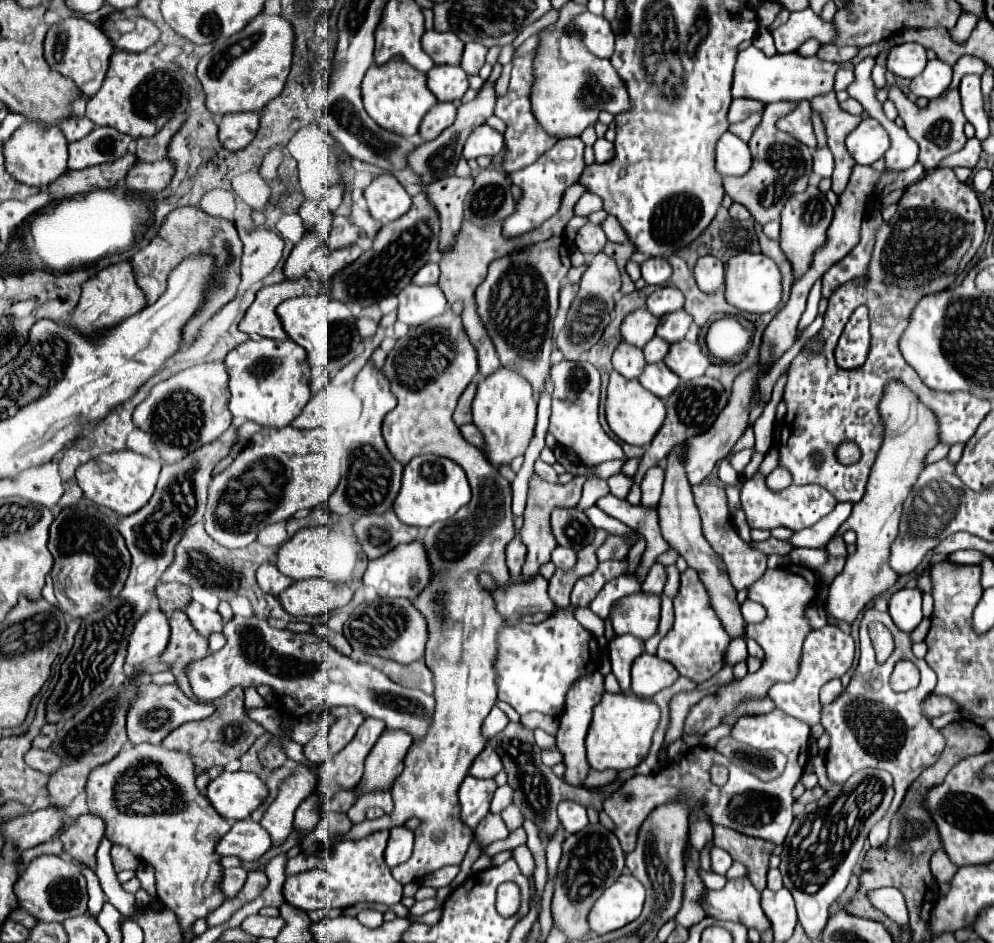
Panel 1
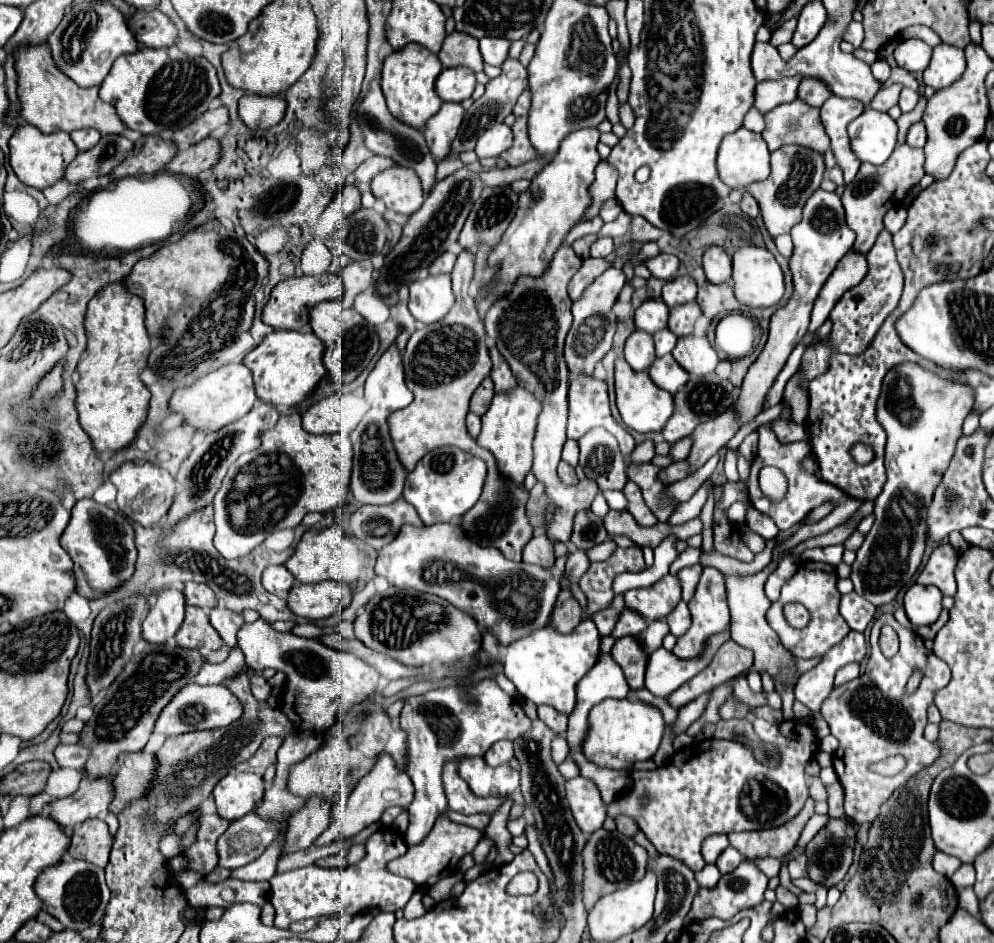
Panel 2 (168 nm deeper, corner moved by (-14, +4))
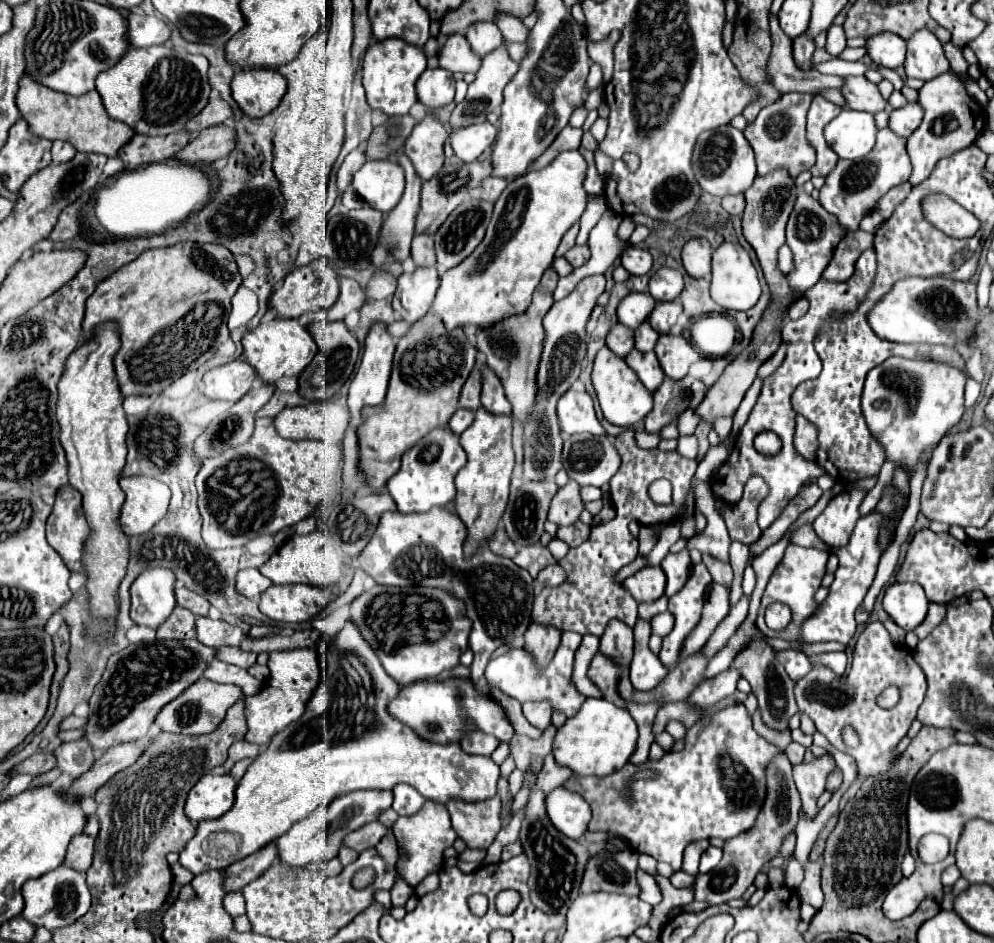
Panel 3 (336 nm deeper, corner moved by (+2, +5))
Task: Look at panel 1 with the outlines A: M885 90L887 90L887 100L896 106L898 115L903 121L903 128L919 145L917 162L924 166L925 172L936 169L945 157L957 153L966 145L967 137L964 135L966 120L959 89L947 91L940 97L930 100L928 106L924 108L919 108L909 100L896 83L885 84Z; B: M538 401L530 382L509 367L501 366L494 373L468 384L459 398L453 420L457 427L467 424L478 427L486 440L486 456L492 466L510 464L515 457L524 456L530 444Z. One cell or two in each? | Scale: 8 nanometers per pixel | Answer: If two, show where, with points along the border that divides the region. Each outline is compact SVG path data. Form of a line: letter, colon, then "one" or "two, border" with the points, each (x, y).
A: one
B: two, border (478, 379), (471, 402), (473, 423)

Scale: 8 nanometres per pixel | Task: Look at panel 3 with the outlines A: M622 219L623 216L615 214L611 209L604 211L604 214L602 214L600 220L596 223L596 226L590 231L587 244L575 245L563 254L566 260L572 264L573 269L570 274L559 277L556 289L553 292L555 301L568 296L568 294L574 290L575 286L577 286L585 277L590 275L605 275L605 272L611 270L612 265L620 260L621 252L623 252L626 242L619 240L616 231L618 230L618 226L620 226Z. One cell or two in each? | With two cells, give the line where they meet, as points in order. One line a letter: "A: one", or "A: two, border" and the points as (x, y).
A: two, border (587, 244), (590, 252), (588, 259), (583, 264), (573, 268)

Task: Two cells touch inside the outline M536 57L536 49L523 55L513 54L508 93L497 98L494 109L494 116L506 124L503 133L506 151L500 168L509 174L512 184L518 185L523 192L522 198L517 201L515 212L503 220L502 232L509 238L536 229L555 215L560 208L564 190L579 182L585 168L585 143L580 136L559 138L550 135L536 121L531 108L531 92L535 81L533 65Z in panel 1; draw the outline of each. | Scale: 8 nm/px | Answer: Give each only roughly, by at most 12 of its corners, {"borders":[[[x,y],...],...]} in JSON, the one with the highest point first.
{"borders":[[[537,50],[513,54],[508,93],[494,116],[506,124],[506,174],[558,142],[531,108]],[[580,136],[509,173],[522,190],[504,236],[536,229],[585,168]]]}

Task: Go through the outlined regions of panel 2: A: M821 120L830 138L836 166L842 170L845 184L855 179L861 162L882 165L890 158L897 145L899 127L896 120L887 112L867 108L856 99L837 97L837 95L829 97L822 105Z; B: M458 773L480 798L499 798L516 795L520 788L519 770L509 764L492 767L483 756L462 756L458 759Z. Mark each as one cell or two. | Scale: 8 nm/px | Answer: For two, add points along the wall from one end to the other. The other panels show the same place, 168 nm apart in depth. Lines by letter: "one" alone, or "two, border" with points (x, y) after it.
A: two, border (866, 107), (846, 128), (851, 151), (861, 161)
B: one

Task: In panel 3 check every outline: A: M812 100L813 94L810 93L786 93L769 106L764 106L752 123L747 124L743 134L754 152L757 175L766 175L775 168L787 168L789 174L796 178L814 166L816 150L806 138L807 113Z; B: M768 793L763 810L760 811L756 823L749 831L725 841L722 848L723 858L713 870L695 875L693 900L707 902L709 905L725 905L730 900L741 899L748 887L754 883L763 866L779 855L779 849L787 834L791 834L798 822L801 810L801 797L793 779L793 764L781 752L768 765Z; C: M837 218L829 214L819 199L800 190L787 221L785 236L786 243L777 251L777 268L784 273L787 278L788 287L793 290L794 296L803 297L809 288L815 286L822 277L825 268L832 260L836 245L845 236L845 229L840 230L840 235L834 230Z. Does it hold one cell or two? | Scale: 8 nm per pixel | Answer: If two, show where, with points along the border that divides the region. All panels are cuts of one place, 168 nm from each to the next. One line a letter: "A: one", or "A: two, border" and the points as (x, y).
A: one
B: one
C: two, border (786, 243), (792, 254), (792, 268), (784, 274)

